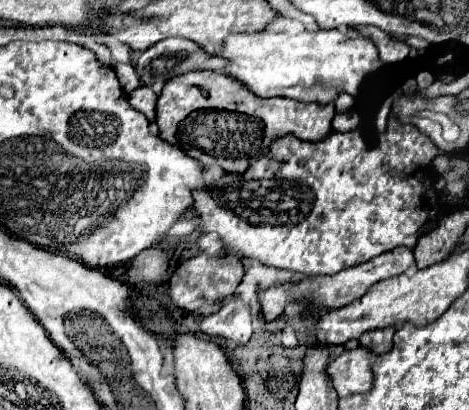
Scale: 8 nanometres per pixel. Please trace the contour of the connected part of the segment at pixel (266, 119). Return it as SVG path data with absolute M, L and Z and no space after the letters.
M194 70L168 80L158 96L156 124L160 138L180 148L202 166L222 166L226 172L244 174L252 160L270 154L274 140L296 136L298 140L324 140L330 136L334 104L304 104L288 98L260 98L232 76L216 70Z

